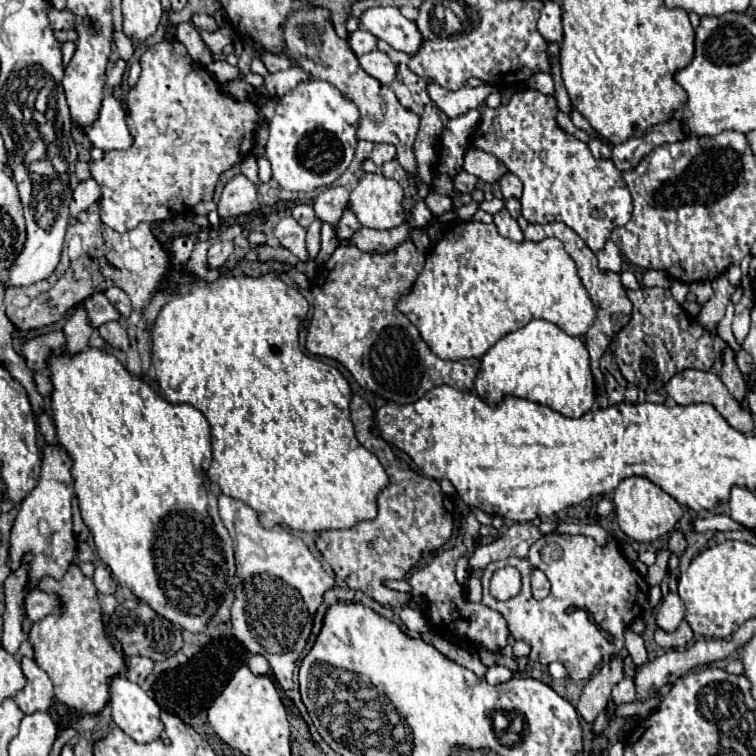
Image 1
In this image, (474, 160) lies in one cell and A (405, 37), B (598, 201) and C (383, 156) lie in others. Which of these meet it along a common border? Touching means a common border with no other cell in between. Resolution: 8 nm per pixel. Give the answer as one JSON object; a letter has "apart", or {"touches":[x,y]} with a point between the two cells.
{"A":"apart","B":{"touches":[492,155]},"C":"apart"}

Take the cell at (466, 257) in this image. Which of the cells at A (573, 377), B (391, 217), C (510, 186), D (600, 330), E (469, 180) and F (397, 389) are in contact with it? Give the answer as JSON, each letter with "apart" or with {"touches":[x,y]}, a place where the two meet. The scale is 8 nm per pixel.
{"A":{"touches":[526,325]},"B":"apart","C":"apart","D":{"touches":[576,271]},"E":"apart","F":{"touches":[418,329]}}

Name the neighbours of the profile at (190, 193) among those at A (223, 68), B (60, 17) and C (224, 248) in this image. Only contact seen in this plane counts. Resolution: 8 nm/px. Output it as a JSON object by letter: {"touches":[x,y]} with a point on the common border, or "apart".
{"A":{"touches":[212,76]},"B":"apart","C":"apart"}

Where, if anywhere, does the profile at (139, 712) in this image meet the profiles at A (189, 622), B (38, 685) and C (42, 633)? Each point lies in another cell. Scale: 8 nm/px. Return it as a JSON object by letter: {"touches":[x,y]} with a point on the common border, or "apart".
{"A":"apart","B":"apart","C":{"touches":[108,687]}}

